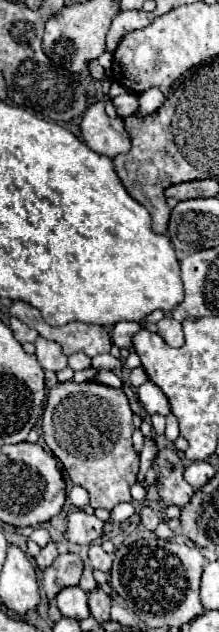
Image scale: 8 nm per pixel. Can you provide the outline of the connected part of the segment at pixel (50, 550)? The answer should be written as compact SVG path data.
M51 540L51 542L39 552L39 556L35 558L35 560L37 560L37 566L39 566L41 570L45 570L47 566L51 566L51 562L57 558L57 554L59 554L59 552L57 552L57 544Z

